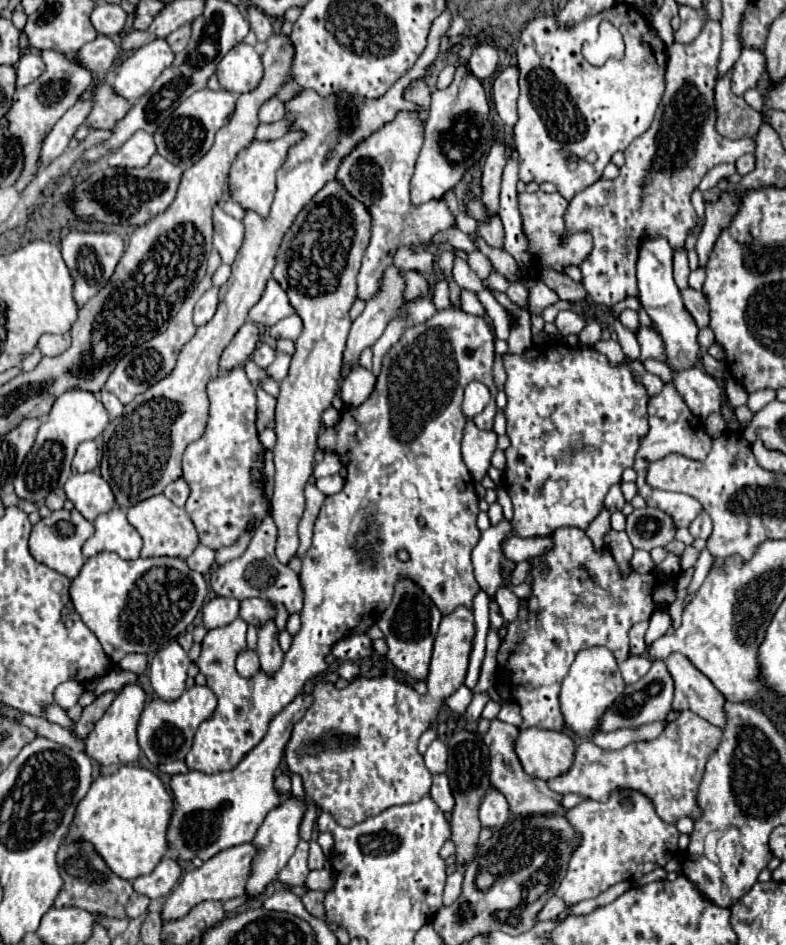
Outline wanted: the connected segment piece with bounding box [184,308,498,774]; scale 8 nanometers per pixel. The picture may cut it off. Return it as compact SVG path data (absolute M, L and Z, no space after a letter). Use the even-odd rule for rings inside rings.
M446 308L446 310L440 310L434 318L426 320L424 324L418 324L414 328L408 328L402 338L398 340L398 344L394 344L382 358L382 370L380 370L380 376L376 380L376 388L374 392L368 396L366 402L362 402L358 408L356 406L348 406L340 412L340 420L334 428L324 428L322 434L318 436L318 448L322 452L334 452L340 456L340 462L346 466L348 470L348 476L346 476L346 482L344 482L344 488L338 492L338 494L332 494L332 496L326 496L324 504L322 504L322 510L316 518L316 524L314 524L314 536L312 536L312 546L308 548L308 552L304 554L302 558L302 570L300 570L300 582L302 582L302 590L304 590L304 608L300 612L300 618L302 618L302 626L298 630L298 634L292 638L292 646L288 650L288 656L284 656L284 664L278 672L274 674L266 674L266 672L256 672L254 676L250 678L242 678L236 668L234 668L234 660L236 656L246 648L246 622L244 620L234 620L232 624L228 626L222 626L222 628L214 628L214 630L208 630L208 634L204 636L202 640L202 654L198 658L198 668L200 672L206 676L208 680L208 688L216 694L218 698L218 706L214 710L214 716L206 722L202 722L194 734L194 742L192 742L192 748L190 752L186 754L184 762L190 770L198 770L198 772L204 772L204 774L216 774L216 772L222 772L222 770L230 770L234 768L264 736L266 736L266 730L268 730L268 724L270 720L280 714L302 690L304 686L314 680L314 678L320 678L322 674L328 672L328 662L326 662L326 656L332 652L334 644L340 642L342 638L348 638L348 636L354 636L354 634L364 634L372 624L376 624L376 620L380 618L380 614L390 606L392 602L392 594L394 594L394 582L398 576L402 574L408 574L410 572L410 564L406 562L400 562L396 552L400 550L406 550L410 554L410 562L414 562L414 582L422 582L422 590L432 598L432 602L438 606L438 610L442 612L442 616L448 616L452 614L458 606L466 606L468 610L472 610L472 600L474 596L480 592L480 586L474 578L474 572L472 572L472 562L470 562L470 552L474 550L474 546L478 544L480 540L480 530L476 526L476 518L478 518L478 496L474 492L474 480L464 464L464 460L460 458L460 442L462 442L462 434L464 434L464 424L466 424L466 416L462 414L460 406L462 406L462 394L464 394L464 388L472 382L472 380L478 380L482 384L488 386L490 394L492 394L492 400L490 404L484 408L484 412L480 412L476 418L474 418L474 424L480 428L480 430L492 430L492 424L494 424L494 416L496 416L496 384L492 382L492 362L494 362L494 334L488 326L488 322L484 318L474 318L472 314L466 314L462 310L454 310L454 308ZM450 366L456 366L458 370L458 380L450 380Z

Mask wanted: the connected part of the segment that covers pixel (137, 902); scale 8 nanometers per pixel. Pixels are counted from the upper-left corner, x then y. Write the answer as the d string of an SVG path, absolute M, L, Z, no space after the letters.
M132 894L128 904L126 904L126 916L128 918L136 918L136 916L142 916L146 910L148 910L148 904L150 904L150 898L148 896L142 896L142 894Z

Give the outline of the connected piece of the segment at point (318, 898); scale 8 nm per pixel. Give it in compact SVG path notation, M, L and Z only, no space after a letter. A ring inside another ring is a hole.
M308 890L308 892L304 894L304 898L302 898L306 910L308 910L312 916L316 916L316 918L322 918L322 912L324 912L322 900L324 900L324 892L322 892L322 890Z

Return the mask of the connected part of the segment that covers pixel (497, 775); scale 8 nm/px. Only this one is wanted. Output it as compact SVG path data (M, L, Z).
M498 718L490 722L488 732L484 734L484 744L490 750L490 782L494 784L494 788L498 788L506 796L512 814L518 814L518 816L554 814L560 810L562 796L558 792L550 792L544 780L526 776L526 772L522 772L522 766L518 764L518 756L514 756L514 736L518 736L518 732L520 730L516 726L506 724Z

